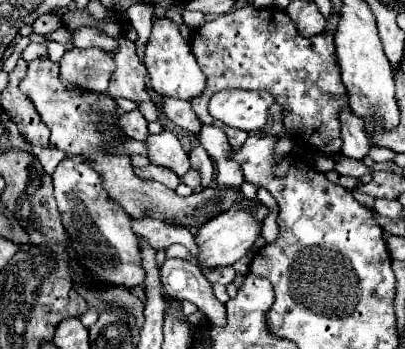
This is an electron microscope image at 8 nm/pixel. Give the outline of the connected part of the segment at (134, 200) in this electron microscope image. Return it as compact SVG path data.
M33 60L29 62L27 74L19 84L19 90L33 102L39 116L49 116L49 130L51 130L51 148L63 150L65 154L83 154L89 162L103 174L107 194L117 200L123 210L139 220L141 216L161 218L163 222L171 222L177 226L187 226L189 230L197 232L207 220L219 216L223 210L229 210L241 200L241 192L229 188L203 188L201 192L191 194L189 198L177 196L177 192L167 190L163 184L155 180L143 180L135 174L131 164L131 156L127 154L113 154L107 150L107 144L115 140L127 140L119 126L119 108L115 98L107 94L95 94L79 90L79 86L67 86L59 78L59 64L51 60Z

